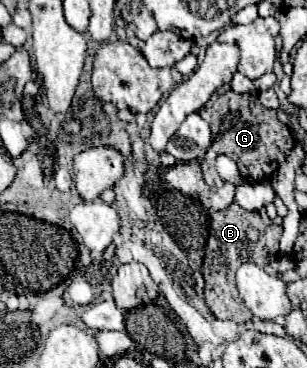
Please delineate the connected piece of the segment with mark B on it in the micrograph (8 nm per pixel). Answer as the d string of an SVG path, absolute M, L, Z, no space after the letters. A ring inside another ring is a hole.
M232 204L226 210L218 210L210 216L210 238L206 242L206 254L204 254L204 264L202 264L202 276L204 276L204 282L206 282L204 302L216 318L234 320L234 325L229 327L232 330L224 332L222 335L228 344L238 340L246 330L255 330L253 326L244 324L250 318L253 319L253 324L256 322L266 323L266 320L254 318L250 314L250 310L246 310L242 298L238 296L238 288L236 288L238 266L244 264L244 262L256 262L260 268L265 268L268 274L281 278L281 274L272 269L270 264L278 254L276 252L278 244L274 244L274 252L270 252L270 246L268 246L264 234L266 234L266 226L260 218L260 214L242 210L238 204ZM252 232L258 232L258 236L254 236L254 240L252 240Z

